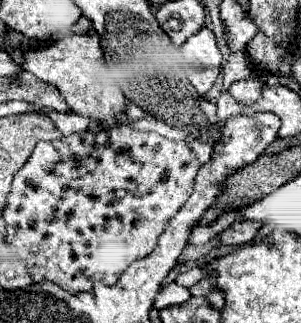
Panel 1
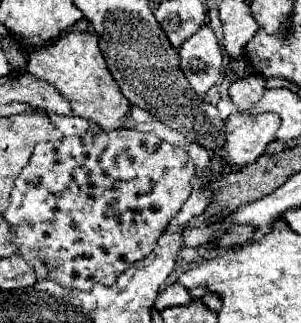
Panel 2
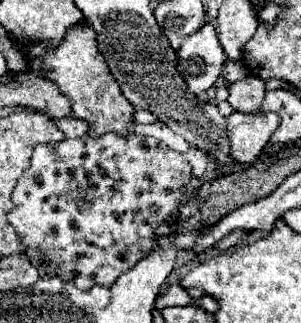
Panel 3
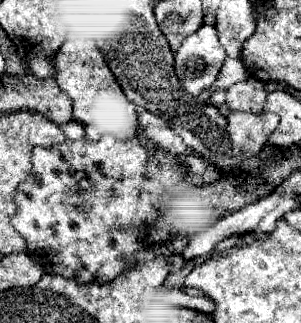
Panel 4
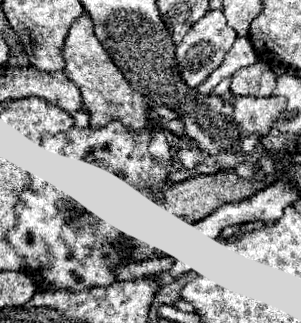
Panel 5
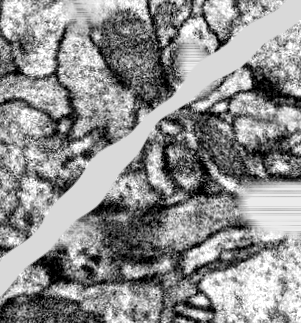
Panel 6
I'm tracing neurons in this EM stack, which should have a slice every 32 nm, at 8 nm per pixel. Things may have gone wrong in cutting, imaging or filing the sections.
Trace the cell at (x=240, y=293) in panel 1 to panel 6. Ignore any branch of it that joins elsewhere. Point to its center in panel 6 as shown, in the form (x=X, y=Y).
(x=282, y=315)

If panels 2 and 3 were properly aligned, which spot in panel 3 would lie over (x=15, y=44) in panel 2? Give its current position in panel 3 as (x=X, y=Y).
(x=15, y=44)

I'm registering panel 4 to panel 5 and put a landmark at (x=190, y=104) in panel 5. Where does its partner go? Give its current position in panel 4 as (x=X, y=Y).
(x=185, y=113)

